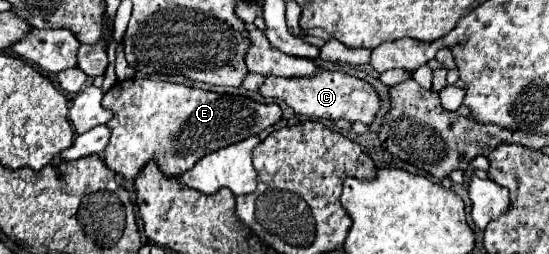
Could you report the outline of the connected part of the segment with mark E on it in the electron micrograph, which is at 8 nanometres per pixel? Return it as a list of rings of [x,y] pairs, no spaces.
[[[151,78],[117,82],[103,96],[103,104],[113,110],[113,118],[107,124],[111,128],[111,140],[103,160],[127,180],[133,180],[149,160],[155,160],[165,176],[181,176],[205,154],[257,136],[261,130],[279,122],[283,114],[275,102],[261,104],[247,96],[217,94]]]

